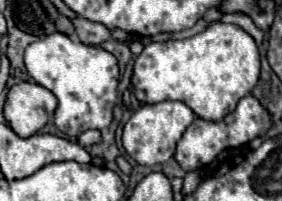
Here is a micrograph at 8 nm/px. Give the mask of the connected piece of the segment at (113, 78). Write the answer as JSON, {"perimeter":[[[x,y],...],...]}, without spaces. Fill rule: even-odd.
{"perimeter":[[[54,32],[42,40],[38,40],[36,44],[30,44],[24,52],[24,64],[28,74],[44,88],[48,88],[56,98],[58,98],[58,106],[54,112],[54,124],[60,132],[68,134],[68,136],[78,136],[84,130],[104,130],[110,126],[112,122],[112,110],[116,106],[116,98],[118,98],[118,60],[114,54],[110,54],[104,48],[98,46],[88,46],[82,42],[72,42],[66,34]]]}

